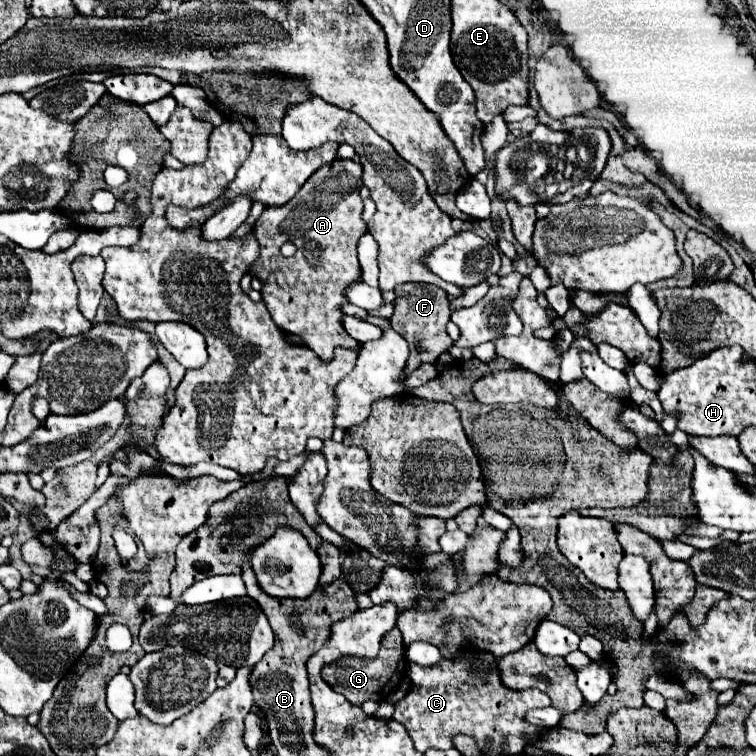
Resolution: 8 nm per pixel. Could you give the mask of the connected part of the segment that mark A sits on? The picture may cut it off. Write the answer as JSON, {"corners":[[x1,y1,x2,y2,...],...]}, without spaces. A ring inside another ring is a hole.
{"corners":[[338,159,312,173,292,201,266,207,256,219,254,233,260,243,260,257,250,273,264,281,262,299,276,325,300,337,322,361,330,361,336,347,356,349,356,353,362,347,342,325,342,305,348,303,344,289,362,275,356,249,360,237,368,231,362,221,360,187,362,165,352,159],[286,241,296,245,292,257,280,253,280,245]]}

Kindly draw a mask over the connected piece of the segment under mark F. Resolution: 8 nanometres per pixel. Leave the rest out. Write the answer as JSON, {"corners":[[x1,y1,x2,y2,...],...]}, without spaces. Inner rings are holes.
{"corners":[[402,283,394,289,396,301,394,301,394,317,392,329,398,331,404,339,408,339,410,345,410,357,406,363,406,375,416,369,420,363,434,363,440,353,448,351,454,341,446,333,446,323,450,321,450,301,444,289,436,285,416,285,416,283]]}

